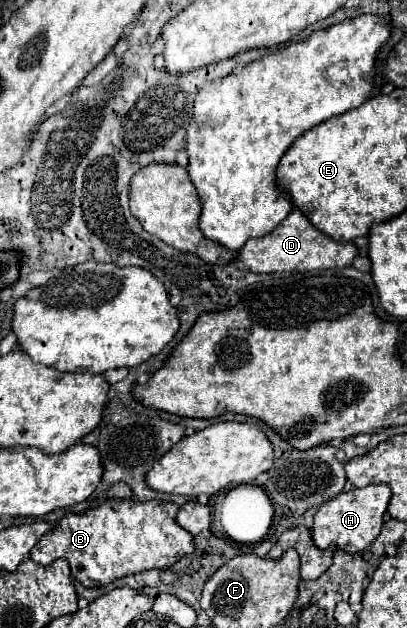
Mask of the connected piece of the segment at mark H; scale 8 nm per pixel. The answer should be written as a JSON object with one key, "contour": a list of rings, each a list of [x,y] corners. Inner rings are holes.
{"contour":[[[369,484],[363,488],[351,488],[347,492],[341,492],[339,496],[325,502],[317,514],[313,524],[313,540],[317,548],[341,548],[347,554],[363,552],[381,532],[383,516],[387,510],[391,498],[391,488],[387,484]]]}

